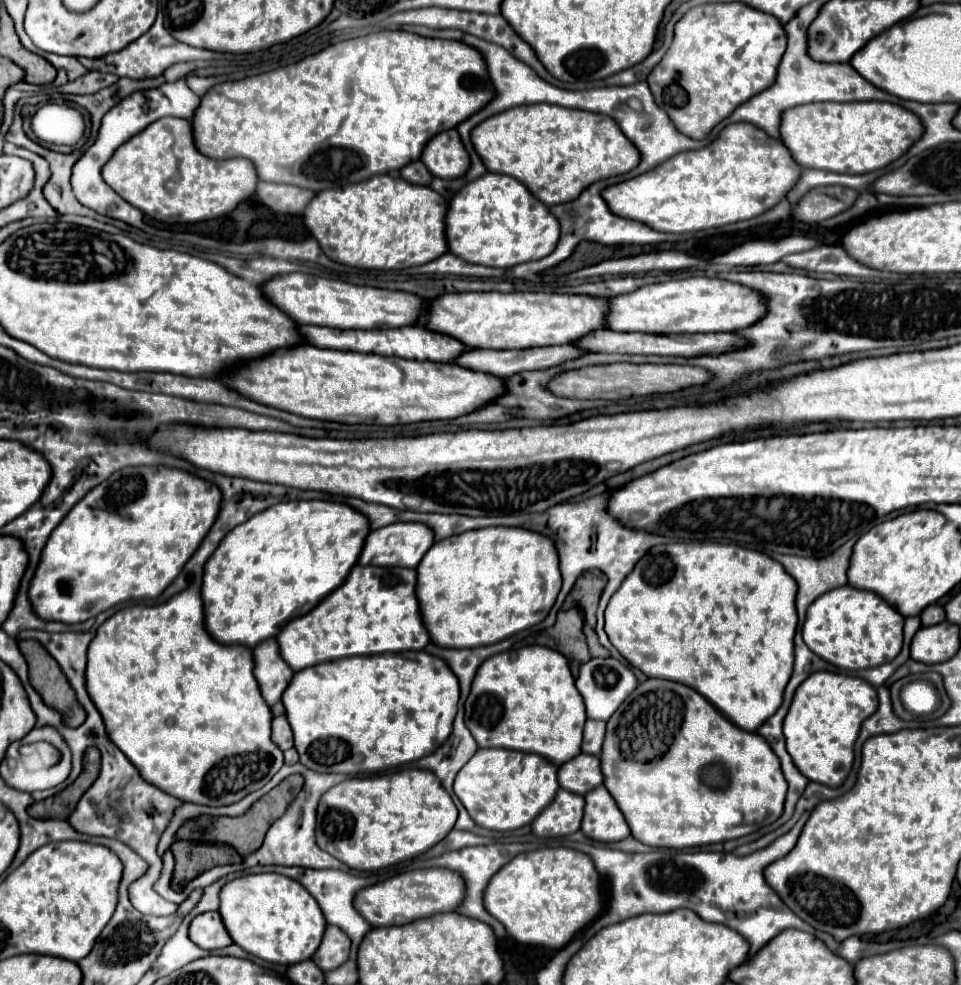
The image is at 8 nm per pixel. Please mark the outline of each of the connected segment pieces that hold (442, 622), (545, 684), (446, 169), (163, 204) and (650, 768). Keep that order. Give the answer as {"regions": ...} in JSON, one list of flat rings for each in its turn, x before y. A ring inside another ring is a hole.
{"regions":[[[485,527,435,543,417,567,417,597,431,641,441,647,477,647,503,641,541,623,561,591,559,553,549,537,523,527]],[[541,645,489,657,477,671,465,703,465,723,479,747,537,753,553,765,563,765,581,753,585,719,585,705,577,693,569,661]],[[449,129,435,135,427,143,421,161,435,177,441,179,463,177,471,165,471,157,465,145,461,143,457,129]],[[165,117,123,143,109,165,103,167,103,181,133,207,157,221,199,223,231,213,241,201,255,193,257,169,249,159,209,159,193,143,193,129,187,119]],[[647,679,641,683,625,699,625,705,621,705,621,709,617,709,617,713,607,721,601,769,605,777,603,783,617,805,621,805,631,835,645,845,665,849,701,847,749,835,781,817,787,795,781,761,761,735,733,725,695,689,665,679],[709,763,721,763,727,767,731,779,727,789,717,791,703,785,701,767]]]}

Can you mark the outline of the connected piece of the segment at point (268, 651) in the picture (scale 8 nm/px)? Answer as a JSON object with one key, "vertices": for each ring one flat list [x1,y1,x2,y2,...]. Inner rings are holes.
{"vertices":[[277,639,259,643,253,649,253,655,255,655,255,677,259,681,261,693,269,705,275,705,281,699,283,691,287,689,293,671,281,657]]}

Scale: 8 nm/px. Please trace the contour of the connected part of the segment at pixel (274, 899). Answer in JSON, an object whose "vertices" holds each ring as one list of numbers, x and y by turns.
{"vertices":[[279,873,247,875,229,881,221,889,219,913,233,943,263,961,281,965,295,965,311,959,321,945,327,927,327,921,321,909,317,909,317,901,309,897,309,891,295,879]]}

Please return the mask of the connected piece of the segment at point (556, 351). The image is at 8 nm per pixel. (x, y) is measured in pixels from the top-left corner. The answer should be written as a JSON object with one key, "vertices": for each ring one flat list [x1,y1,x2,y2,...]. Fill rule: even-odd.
{"vertices":[[555,345,555,347,533,347,521,351,489,351,489,349,473,349,463,353,457,359,457,365,493,373,499,377,511,377,521,371,541,371,557,367,565,361,573,361,585,355,585,349,575,345]]}

